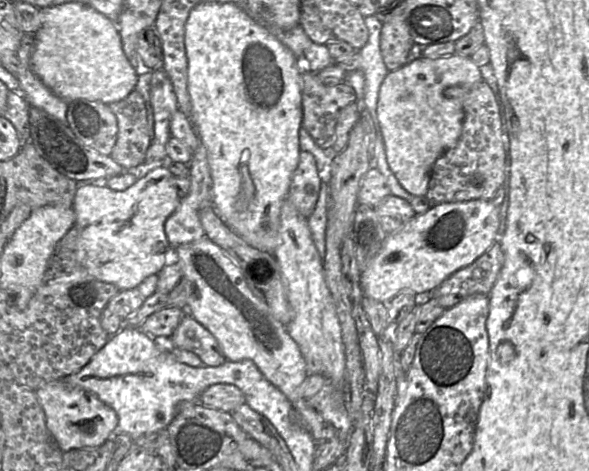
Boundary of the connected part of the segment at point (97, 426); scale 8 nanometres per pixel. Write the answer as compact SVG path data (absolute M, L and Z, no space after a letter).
M63 379L46 383L34 390L34 392L45 413L47 429L63 453L74 449L98 447L113 436L114 430L118 424L117 414L95 394L79 387L72 386Z

